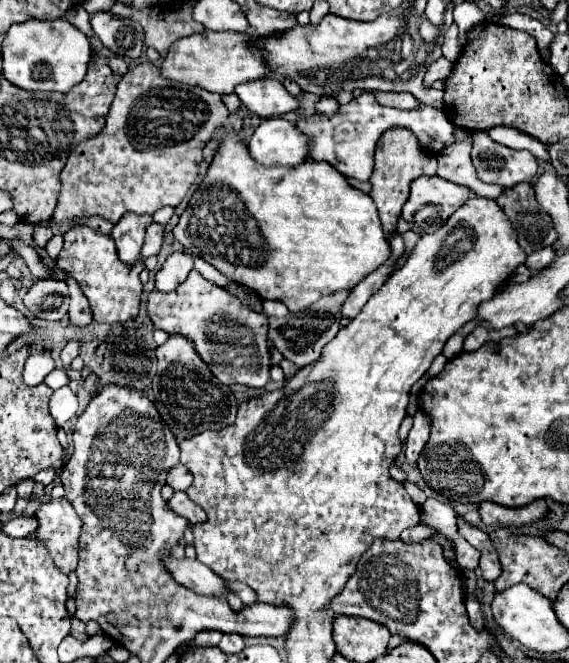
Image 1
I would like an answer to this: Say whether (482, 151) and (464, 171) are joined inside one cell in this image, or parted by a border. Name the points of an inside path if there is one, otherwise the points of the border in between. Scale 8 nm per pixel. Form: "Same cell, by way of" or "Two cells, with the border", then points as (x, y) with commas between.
Two cells, with the border (471, 137), (472, 149), (470, 156), (473, 167), (476, 169), (477, 177), (485, 183), (497, 184), (504, 188)

